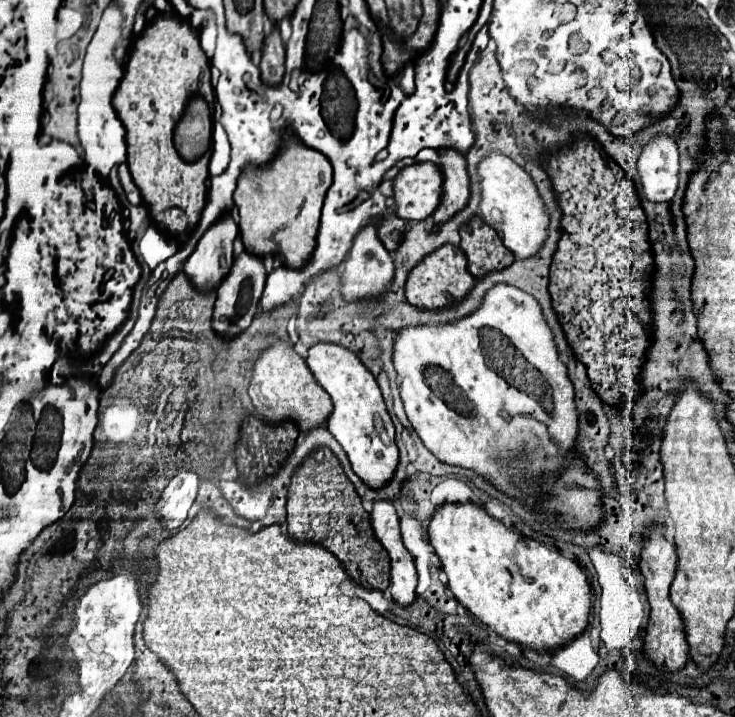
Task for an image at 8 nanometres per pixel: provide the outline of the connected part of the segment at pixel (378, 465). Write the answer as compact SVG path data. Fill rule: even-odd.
M318 343L310 347L306 363L334 403L334 411L328 419L328 431L346 451L354 473L370 489L382 489L394 477L398 465L398 447L394 439L394 423L376 379L352 351L332 343Z

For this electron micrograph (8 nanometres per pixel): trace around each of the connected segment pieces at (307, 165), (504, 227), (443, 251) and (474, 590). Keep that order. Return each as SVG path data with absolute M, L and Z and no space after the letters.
M286 137L278 157L262 169L248 169L234 191L244 249L262 259L282 255L282 263L288 269L300 269L306 265L306 261L310 261L310 253L314 253L320 209L330 185L330 161L322 153L294 141L294 137Z
M490 153L484 161L480 161L478 175L482 179L480 217L484 223L500 235L502 243L514 253L516 259L526 259L538 253L548 237L550 215L530 175L502 153Z
M444 245L410 271L406 281L406 299L410 305L418 309L436 311L436 309L446 309L446 305L448 307L454 305L454 301L462 301L462 297L466 297L466 293L470 293L472 287L474 287L474 277L468 271L466 255L462 253L460 247Z
M474 503L442 505L430 521L430 545L442 561L454 599L502 639L534 651L554 651L588 629L592 593L584 571L560 551L504 527Z

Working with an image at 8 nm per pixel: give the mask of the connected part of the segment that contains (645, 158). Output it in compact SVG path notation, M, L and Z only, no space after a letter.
M658 135L648 143L638 159L638 171L642 179L642 187L646 193L646 199L656 203L656 193L664 193L660 187L678 187L678 149L670 135Z

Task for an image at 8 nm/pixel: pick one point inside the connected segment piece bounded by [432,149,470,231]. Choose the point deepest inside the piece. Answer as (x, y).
(456, 183)

